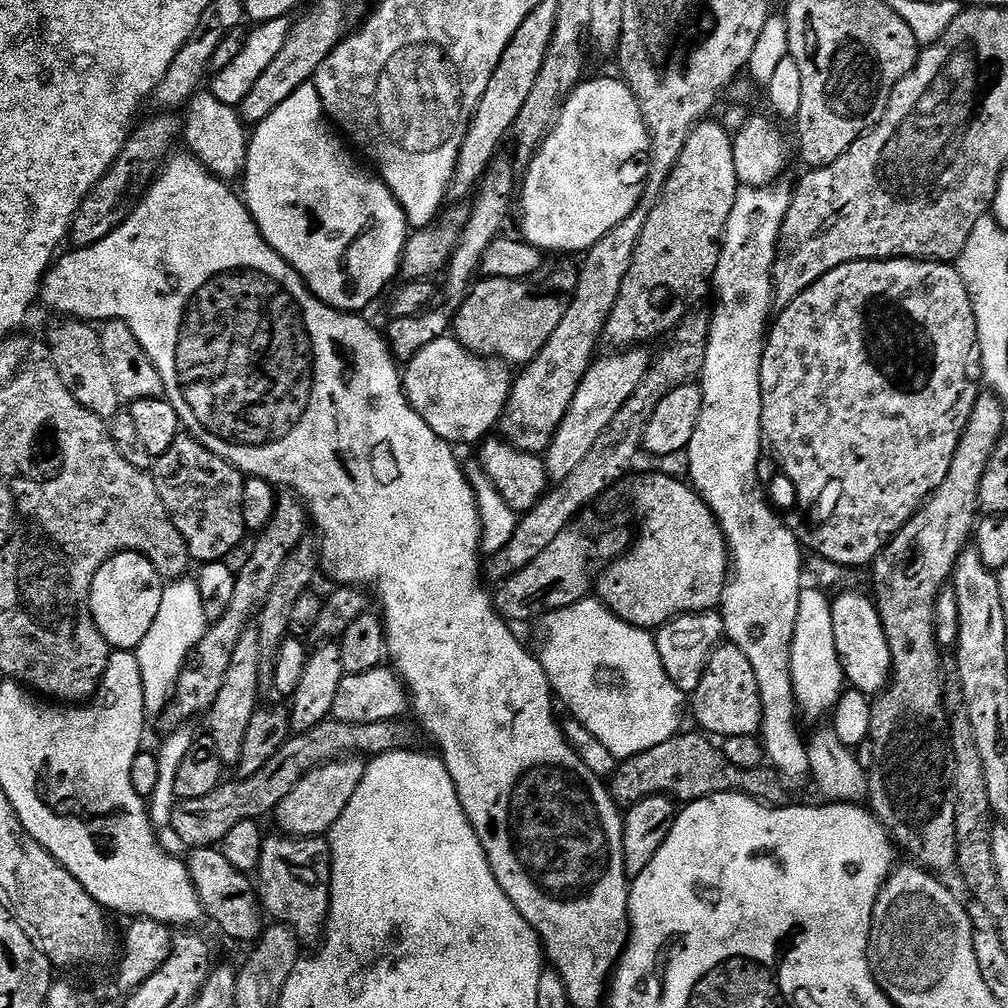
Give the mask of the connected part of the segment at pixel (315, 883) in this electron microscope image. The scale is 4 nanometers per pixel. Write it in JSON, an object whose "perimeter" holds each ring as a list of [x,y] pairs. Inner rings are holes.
{"perimeter":[[[269,835],[265,839],[262,858],[254,873],[254,883],[260,894],[261,905],[275,923],[285,924],[294,930],[301,945],[315,945],[324,935],[332,901],[332,845],[324,836],[275,835]]]}

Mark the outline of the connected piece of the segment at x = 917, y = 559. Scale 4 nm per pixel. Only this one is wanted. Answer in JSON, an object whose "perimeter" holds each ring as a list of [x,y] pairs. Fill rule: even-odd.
{"perimeter":[[[981,394],[976,399],[958,450],[954,450],[950,474],[946,474],[942,486],[929,494],[924,505],[870,565],[872,588],[876,591],[874,603],[886,630],[886,642],[890,642],[892,659],[888,687],[872,700],[870,714],[872,756],[885,760],[884,772],[892,788],[884,788],[882,781],[873,779],[870,808],[893,841],[903,851],[905,848],[917,865],[936,874],[956,868],[949,761],[916,760],[931,752],[947,753],[950,748],[950,719],[944,709],[944,680],[940,677],[942,649],[936,643],[934,628],[936,600],[951,581],[958,558],[973,539],[980,506],[978,490],[990,454],[994,454],[994,446],[1005,435],[1004,412],[1006,406],[995,394]]]}

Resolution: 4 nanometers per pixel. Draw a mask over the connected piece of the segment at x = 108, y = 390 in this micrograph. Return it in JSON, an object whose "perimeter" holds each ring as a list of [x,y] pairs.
{"perimeter":[[[75,318],[57,319],[57,324],[48,332],[48,348],[52,351],[50,362],[58,370],[66,390],[94,414],[106,422],[121,411],[122,401],[118,390],[114,390],[114,378],[110,378],[110,366],[102,354],[100,333],[91,323]]]}

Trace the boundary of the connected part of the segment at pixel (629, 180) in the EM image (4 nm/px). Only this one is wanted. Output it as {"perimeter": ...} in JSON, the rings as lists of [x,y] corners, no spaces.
{"perimeter":[[[585,79],[570,94],[570,98],[564,104],[564,109],[560,112],[560,119],[556,121],[556,125],[552,128],[552,132],[545,140],[540,143],[540,148],[533,154],[531,162],[523,169],[522,183],[518,188],[518,210],[520,206],[520,232],[519,235],[530,246],[540,249],[545,254],[551,252],[580,252],[587,253],[598,242],[598,238],[602,238],[606,234],[610,234],[610,230],[614,230],[614,226],[618,226],[618,222],[622,222],[622,218],[626,218],[644,196],[644,186],[648,182],[648,127],[642,118],[642,110],[640,104],[636,100],[636,95],[628,89],[628,85],[623,79],[616,80],[591,80]]]}

